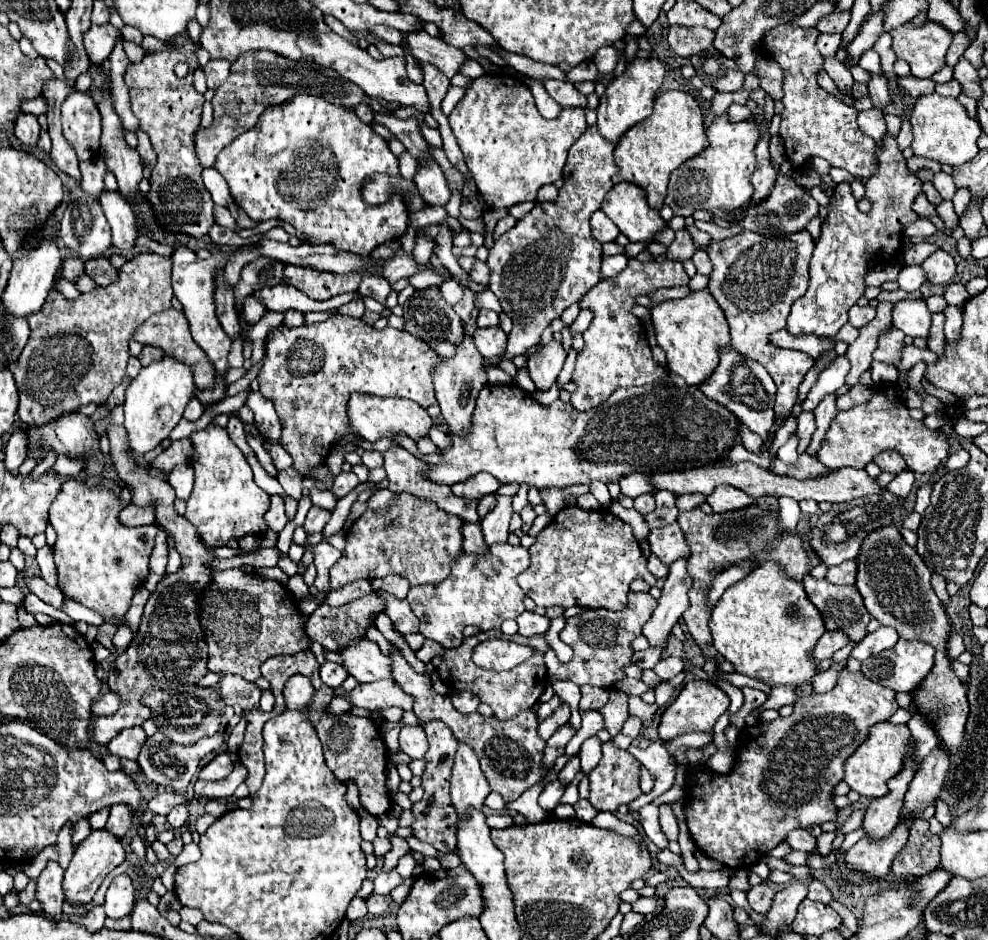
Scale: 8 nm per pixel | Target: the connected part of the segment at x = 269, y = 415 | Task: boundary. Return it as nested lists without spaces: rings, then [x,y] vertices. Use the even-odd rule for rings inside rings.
[[[249,391],[245,405],[255,413],[255,425],[259,429],[259,433],[275,443],[279,443],[281,437],[281,425],[279,425],[279,417],[273,409],[273,403],[269,399],[265,399],[261,393],[257,391]]]

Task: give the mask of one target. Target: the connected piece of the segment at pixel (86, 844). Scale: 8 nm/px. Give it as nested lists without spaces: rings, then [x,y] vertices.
[[[91,829],[91,833],[75,847],[75,855],[65,869],[63,889],[69,903],[91,903],[95,891],[99,889],[105,875],[109,875],[119,863],[125,861],[125,849],[121,845],[121,839],[117,835],[111,835],[107,829]]]

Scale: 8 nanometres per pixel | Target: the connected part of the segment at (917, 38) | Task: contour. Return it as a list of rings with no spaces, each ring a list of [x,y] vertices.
[[[911,21],[889,31],[893,37],[893,51],[899,59],[911,65],[915,77],[931,77],[945,65],[945,53],[953,35],[935,21],[913,25]]]

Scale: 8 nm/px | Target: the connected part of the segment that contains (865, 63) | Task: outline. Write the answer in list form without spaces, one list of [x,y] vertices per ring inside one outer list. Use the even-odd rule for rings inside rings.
[[[869,49],[869,51],[865,51],[865,53],[863,53],[863,57],[861,57],[859,65],[861,65],[863,69],[871,71],[871,73],[877,73],[877,75],[885,75],[885,73],[883,73],[883,69],[881,69],[881,61],[879,61],[879,55],[875,55],[875,53],[873,53],[873,49]]]

